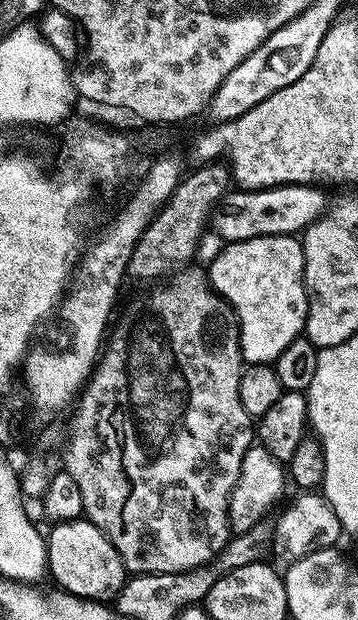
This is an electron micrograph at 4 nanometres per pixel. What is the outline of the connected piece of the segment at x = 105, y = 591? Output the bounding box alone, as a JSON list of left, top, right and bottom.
[47,517,127,601]

